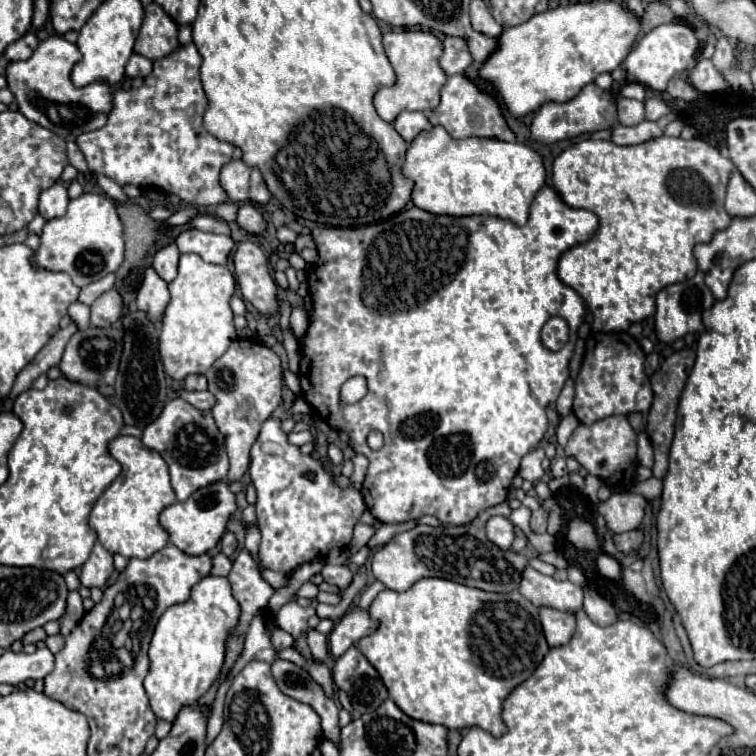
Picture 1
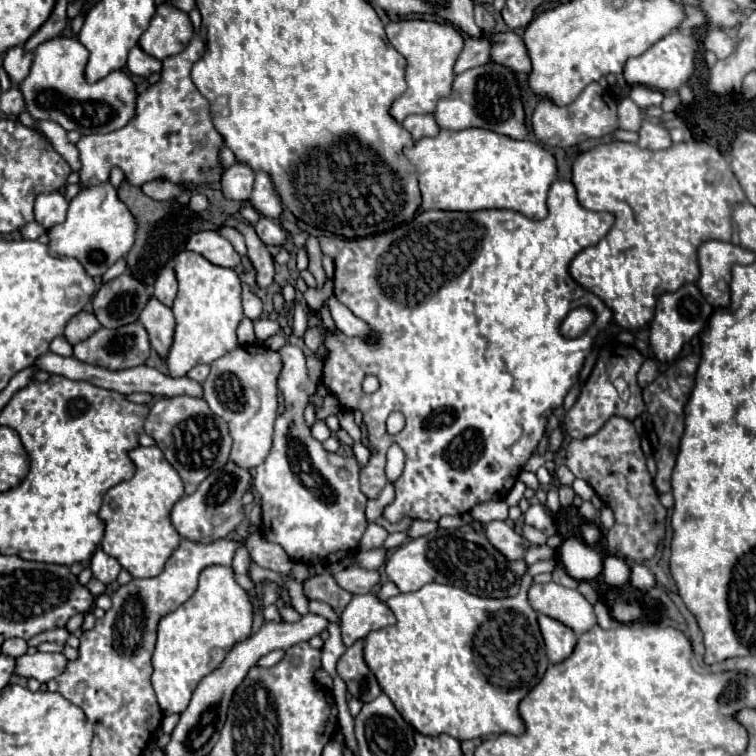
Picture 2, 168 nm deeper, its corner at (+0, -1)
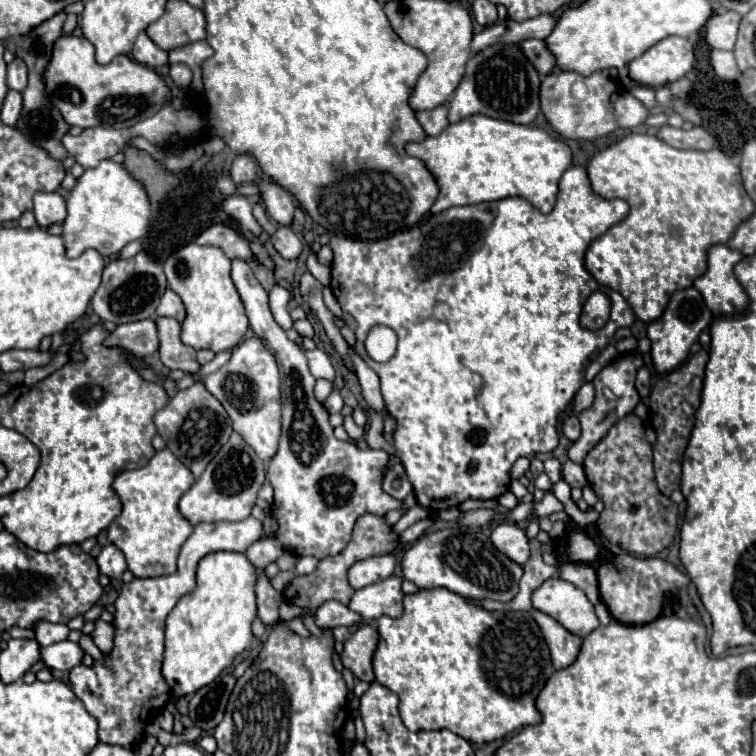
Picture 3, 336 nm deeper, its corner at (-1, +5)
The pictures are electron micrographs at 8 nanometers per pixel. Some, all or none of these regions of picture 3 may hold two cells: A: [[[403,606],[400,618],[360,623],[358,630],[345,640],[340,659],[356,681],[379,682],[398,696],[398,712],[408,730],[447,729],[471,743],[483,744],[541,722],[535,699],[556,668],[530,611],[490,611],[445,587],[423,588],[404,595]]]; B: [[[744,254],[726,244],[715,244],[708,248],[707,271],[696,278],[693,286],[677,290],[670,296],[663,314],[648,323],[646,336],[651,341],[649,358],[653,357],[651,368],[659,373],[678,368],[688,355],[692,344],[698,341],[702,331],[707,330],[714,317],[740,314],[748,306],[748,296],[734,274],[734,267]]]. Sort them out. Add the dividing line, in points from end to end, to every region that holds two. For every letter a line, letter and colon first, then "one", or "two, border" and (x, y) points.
A: two, border (375, 623), (378, 640), (371, 659), (375, 680)
B: two, border (693, 286), (701, 293), (706, 306), (714, 316)

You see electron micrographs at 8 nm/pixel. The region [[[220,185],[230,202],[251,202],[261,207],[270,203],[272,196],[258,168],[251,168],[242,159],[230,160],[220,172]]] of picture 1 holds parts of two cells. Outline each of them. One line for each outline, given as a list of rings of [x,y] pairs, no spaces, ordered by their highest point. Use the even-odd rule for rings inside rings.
[[[242,159],[230,160],[220,172],[220,185],[226,191],[230,202],[236,204],[249,202],[249,180],[251,167]]]
[[[251,168],[249,180],[249,202],[261,207],[270,203],[272,196],[258,168]]]

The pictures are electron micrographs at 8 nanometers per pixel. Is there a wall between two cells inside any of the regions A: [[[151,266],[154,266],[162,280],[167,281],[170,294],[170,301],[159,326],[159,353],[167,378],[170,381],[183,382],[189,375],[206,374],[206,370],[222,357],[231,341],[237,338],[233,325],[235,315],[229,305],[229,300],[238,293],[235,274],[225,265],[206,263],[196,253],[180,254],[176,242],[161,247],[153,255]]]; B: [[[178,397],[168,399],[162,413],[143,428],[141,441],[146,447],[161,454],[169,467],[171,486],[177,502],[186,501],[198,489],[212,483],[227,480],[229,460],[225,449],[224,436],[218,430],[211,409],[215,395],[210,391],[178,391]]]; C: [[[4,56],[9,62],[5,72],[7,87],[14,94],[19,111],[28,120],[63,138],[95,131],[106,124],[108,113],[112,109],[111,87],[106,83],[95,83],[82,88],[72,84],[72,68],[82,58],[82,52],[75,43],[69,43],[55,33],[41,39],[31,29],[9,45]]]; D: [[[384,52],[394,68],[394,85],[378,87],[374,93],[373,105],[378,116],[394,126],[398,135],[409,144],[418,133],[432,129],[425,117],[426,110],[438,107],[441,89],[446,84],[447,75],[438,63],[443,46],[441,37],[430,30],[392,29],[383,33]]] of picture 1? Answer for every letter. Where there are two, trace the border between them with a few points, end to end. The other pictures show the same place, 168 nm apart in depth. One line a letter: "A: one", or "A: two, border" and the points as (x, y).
A: two, border (180, 254), (176, 274), (167, 282)
B: two, border (178, 396), (197, 408), (210, 411)
C: two, border (40, 38), (29, 57), (24, 60), (12, 60), (9, 62)
D: two, border (424, 112), (404, 110), (393, 123)

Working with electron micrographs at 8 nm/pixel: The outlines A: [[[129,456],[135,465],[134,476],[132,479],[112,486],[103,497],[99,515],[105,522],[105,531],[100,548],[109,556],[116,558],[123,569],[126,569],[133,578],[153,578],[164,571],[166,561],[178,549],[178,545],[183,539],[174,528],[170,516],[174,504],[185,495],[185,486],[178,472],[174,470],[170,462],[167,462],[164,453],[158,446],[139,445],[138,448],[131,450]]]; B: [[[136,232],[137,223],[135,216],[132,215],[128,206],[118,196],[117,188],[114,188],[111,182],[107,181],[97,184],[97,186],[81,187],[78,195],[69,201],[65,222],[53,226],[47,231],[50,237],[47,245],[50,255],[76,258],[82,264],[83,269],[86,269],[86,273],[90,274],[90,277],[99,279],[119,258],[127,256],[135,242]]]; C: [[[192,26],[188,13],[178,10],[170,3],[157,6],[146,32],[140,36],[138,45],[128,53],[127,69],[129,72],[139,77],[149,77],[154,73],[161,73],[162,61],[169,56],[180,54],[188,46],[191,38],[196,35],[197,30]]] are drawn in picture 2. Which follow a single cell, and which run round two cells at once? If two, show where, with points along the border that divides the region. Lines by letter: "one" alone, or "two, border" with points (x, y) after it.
A: one
B: one
C: two, border (138, 45), (150, 54), (161, 61)

